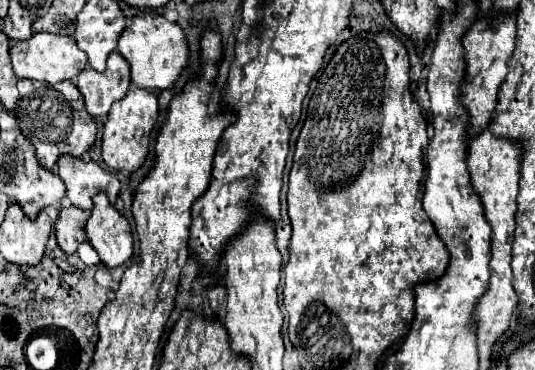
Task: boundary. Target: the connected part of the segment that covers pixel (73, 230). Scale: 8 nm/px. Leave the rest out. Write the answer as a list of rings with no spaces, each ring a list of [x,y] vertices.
[[[78,207],[60,209],[56,221],[56,239],[64,253],[76,253],[76,247],[84,241],[84,225],[88,215],[88,211],[82,211]]]

